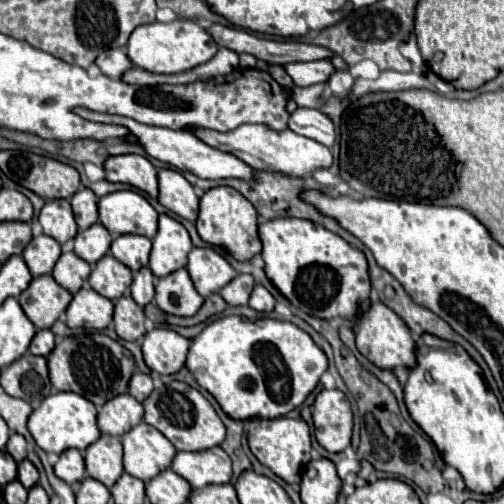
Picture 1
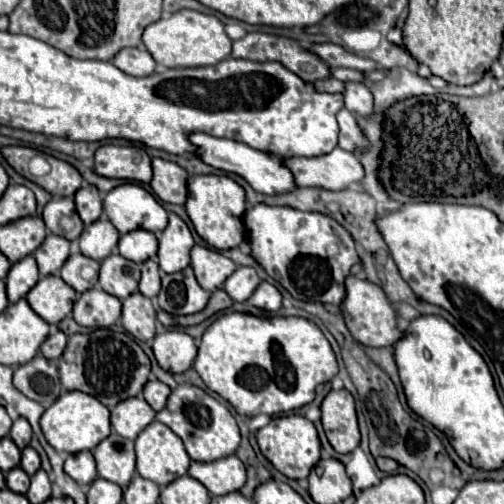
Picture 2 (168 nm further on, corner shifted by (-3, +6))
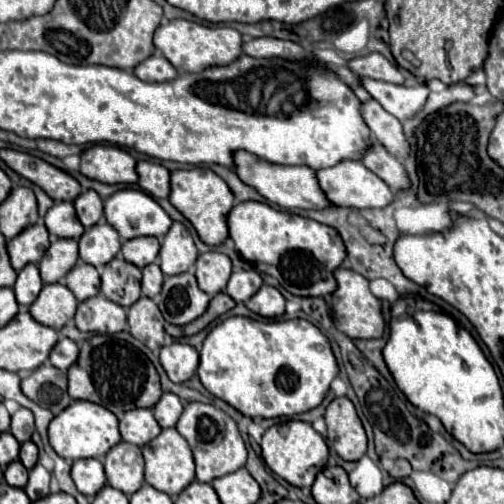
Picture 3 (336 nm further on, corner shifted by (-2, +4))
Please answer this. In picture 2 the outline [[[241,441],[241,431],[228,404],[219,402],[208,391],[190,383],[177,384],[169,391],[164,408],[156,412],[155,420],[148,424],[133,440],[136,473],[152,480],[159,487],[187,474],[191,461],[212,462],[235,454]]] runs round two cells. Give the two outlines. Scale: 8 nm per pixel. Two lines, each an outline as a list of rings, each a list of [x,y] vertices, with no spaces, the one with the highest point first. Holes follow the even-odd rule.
[[[180,383],[171,389],[164,408],[156,412],[155,419],[180,437],[191,461],[212,462],[235,454],[240,445],[239,424],[229,411],[228,404],[219,402],[211,392],[201,390],[194,384]]]
[[[153,420],[148,424],[137,438],[133,440],[135,448],[136,473],[142,478],[152,480],[159,487],[164,487],[169,482],[176,480],[183,474],[187,474],[191,459],[186,453],[184,443],[177,434],[174,434],[166,424]]]

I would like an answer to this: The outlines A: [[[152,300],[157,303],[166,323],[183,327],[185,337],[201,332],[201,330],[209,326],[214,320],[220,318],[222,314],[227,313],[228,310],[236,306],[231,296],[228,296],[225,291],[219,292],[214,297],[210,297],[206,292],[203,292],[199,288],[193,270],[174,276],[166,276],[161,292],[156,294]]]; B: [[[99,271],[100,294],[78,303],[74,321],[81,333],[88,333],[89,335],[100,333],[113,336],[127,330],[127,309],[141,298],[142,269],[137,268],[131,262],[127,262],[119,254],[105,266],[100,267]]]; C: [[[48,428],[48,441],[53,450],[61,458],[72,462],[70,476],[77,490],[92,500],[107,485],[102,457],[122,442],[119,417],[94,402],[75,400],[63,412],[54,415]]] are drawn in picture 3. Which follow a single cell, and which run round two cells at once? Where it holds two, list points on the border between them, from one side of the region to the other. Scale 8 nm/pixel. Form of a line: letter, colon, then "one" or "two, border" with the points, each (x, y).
A: two, border (212, 297), (206, 309), (197, 318), (181, 326)
B: two, border (100, 293), (108, 299), (115, 301), (126, 310)
C: two, border (101, 459), (85, 457), (75, 459), (72, 462)

